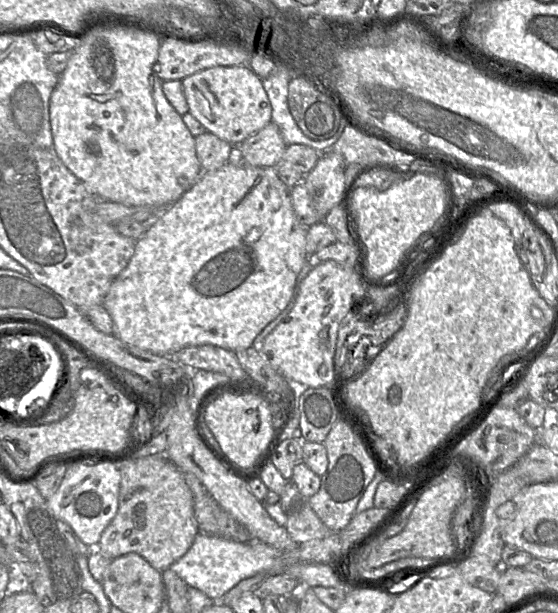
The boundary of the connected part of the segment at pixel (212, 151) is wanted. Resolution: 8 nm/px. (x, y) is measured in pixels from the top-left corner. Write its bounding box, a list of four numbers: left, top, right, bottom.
[195,131,234,172]

